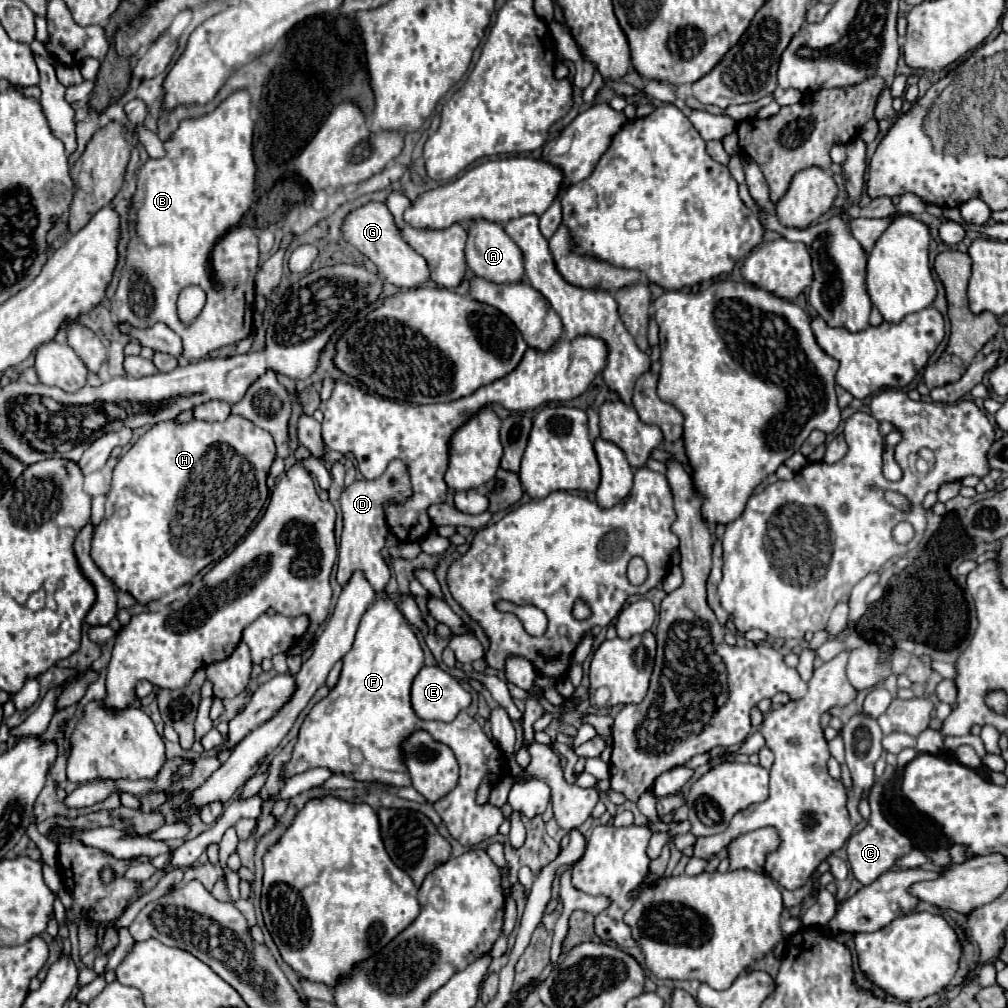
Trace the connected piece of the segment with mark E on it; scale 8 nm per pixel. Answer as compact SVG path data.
M424 666L412 682L412 708L424 720L452 722L472 702L470 692L438 666Z

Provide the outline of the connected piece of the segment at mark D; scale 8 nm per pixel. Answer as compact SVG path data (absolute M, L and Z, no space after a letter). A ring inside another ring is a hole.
M402 460L390 462L386 472L376 480L356 480L354 484L346 486L340 496L342 516L344 516L344 530L338 550L338 582L344 586L350 580L350 574L354 570L364 570L368 582L374 586L374 590L382 592L390 580L390 570L382 558L384 538L390 534L386 524L386 504L404 504L412 496L412 482L408 468Z

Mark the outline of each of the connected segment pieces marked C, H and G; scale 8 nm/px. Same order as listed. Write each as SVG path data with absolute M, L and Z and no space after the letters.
M872 800L872 816L868 820L868 826L862 832L850 836L850 840L848 840L848 862L852 866L854 878L860 884L870 884L870 882L874 882L874 878L888 872L894 866L894 860L898 856L902 856L902 854L906 854L910 850L912 850L910 840L902 832L898 832L892 824L886 822L886 818L880 812L878 802Z
M230 414L224 422L178 422L154 424L118 460L112 488L106 498L106 514L92 538L92 560L120 590L134 594L140 604L188 584L202 568L228 554L250 530L268 500L266 478L276 456L270 432L242 416Z
M366 202L356 210L350 210L344 216L340 230L344 240L358 248L362 254L366 254L378 266L384 280L388 280L390 284L396 284L400 288L416 288L430 280L426 260L402 240L398 228L394 226L394 218L390 218L390 212L382 202Z

